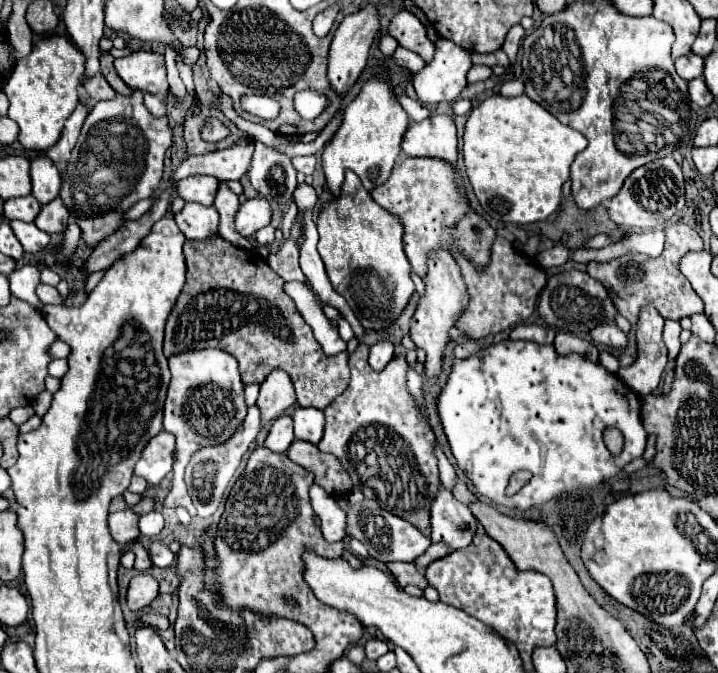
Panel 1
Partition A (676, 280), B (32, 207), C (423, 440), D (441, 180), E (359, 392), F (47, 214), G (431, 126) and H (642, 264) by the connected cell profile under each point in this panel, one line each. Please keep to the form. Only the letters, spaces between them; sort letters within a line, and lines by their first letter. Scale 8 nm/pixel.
A H
B
C E
D
F
G

